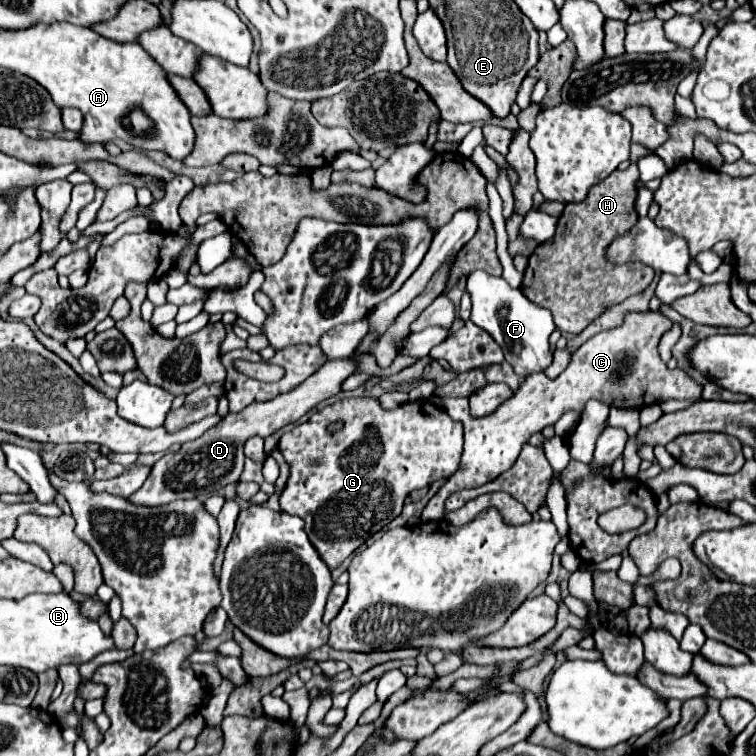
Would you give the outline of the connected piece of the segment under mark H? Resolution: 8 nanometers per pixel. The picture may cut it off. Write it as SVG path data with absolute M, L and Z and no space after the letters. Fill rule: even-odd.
M629 165L627 171L617 169L607 179L593 185L585 201L567 203L563 215L559 217L557 235L541 243L529 257L529 265L521 281L521 291L529 301L551 311L557 329L563 333L579 335L611 305L617 305L631 295L643 293L655 277L653 267L641 261L627 261L617 265L609 263L605 257L607 247L617 239L617 235L631 231L639 219L635 211L637 179L637 165Z

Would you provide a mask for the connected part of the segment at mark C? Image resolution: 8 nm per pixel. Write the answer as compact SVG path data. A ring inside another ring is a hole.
M629 311L625 313L621 325L601 331L593 335L585 345L581 345L573 353L567 369L557 379L549 379L545 373L527 375L519 389L507 401L503 401L495 413L487 417L473 417L465 397L443 399L449 417L461 421L469 433L465 433L465 449L461 455L459 471L455 471L427 503L421 521L440 521L445 513L445 499L451 493L497 479L517 461L523 443L527 443L533 433L543 431L547 425L555 425L555 421L569 409L581 411L589 399L601 399L609 407L623 409L641 409L643 405L661 403L665 399L699 399L701 387L681 369L669 371L667 365L659 359L657 347L661 335L669 327L671 321L661 311Z

